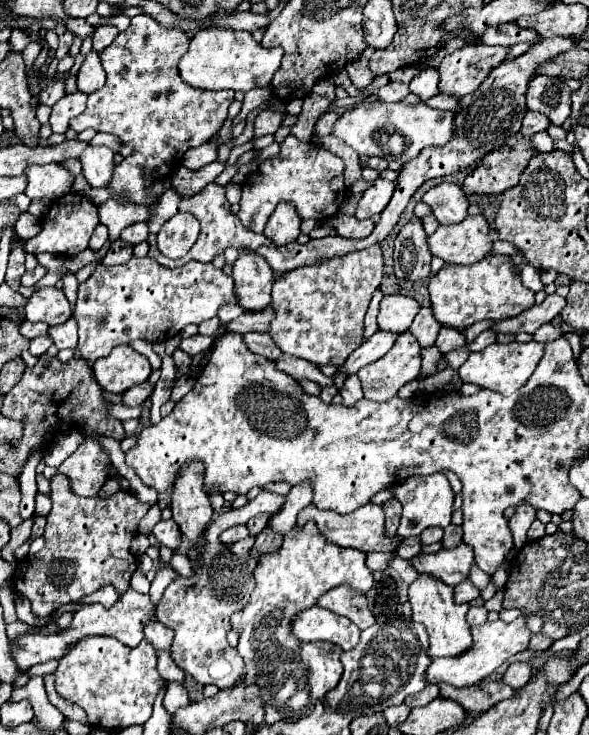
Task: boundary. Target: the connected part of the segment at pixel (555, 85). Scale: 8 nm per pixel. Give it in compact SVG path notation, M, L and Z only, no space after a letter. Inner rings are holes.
M536 75L526 93L526 105L530 111L544 113L554 125L562 125L570 115L570 87L560 77Z

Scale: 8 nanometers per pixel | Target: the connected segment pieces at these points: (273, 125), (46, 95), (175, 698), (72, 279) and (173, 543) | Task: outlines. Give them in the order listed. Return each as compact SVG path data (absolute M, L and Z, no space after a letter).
M270 109L260 111L254 119L254 137L264 137L268 133L276 133L282 117L284 115L280 115L278 111L270 111Z
M56 81L56 83L50 83L48 87L42 89L42 93L40 93L40 103L52 107L52 105L54 105L58 99L62 99L64 95L66 95L64 83L62 83L62 81Z
M172 682L168 685L163 705L170 713L174 713L178 707L186 707L190 703L188 691L183 683Z
M64 273L62 275L62 283L64 283L64 295L70 299L70 303L74 305L74 299L76 299L76 291L78 291L78 279L74 273Z
M174 519L158 521L158 523L154 525L152 533L154 533L154 537L156 537L162 545L166 545L166 547L170 547L170 549L176 549L176 547L180 545L182 533L180 533L178 525L174 525Z

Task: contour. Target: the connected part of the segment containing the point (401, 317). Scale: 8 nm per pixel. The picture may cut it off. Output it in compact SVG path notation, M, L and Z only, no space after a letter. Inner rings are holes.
M386 295L380 303L378 327L382 331L394 331L394 333L408 331L418 311L420 311L420 303L414 297Z

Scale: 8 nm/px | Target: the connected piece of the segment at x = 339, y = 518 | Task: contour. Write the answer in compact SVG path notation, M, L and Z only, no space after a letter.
M306 505L306 509L302 509L302 513L298 513L298 521L296 527L304 527L308 521L314 521L318 531L334 545L342 545L342 547L354 547L360 551L394 551L398 547L398 543L402 541L402 537L396 539L388 539L384 535L384 511L380 505L362 505L362 509L356 509L354 513L334 513L334 511L322 511L316 505Z

